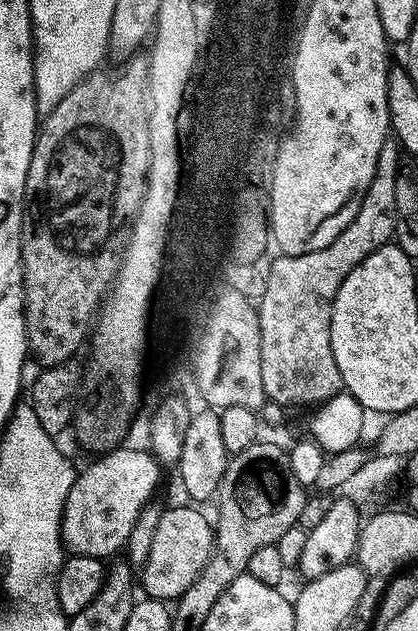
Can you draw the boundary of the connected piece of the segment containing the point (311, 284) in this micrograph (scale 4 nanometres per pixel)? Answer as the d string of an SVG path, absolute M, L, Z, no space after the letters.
M386 150L378 158L378 166L362 202L358 206L358 214L322 250L314 250L310 254L301 256L277 255L277 260L272 264L272 273L264 284L264 293L258 299L258 311L260 313L260 353L262 354L262 386L264 395L283 406L290 404L314 404L320 406L331 399L342 388L342 374L338 370L338 362L334 362L334 350L330 346L330 318L334 298L338 294L338 286L374 250L378 250L384 244L393 239L396 231L396 203L394 202L394 186L396 185L396 156L392 150Z

